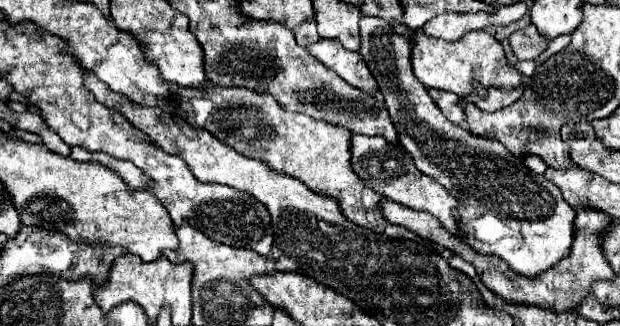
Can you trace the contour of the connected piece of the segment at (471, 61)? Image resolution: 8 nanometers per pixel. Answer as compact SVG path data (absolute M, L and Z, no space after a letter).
M393 24L393 28L397 34L403 34L413 44L411 48L413 74L427 88L439 88L453 92L457 96L467 96L473 92L473 80L481 82L485 88L497 86L503 90L513 90L523 84L521 74L507 64L501 44L485 30L481 32L473 30L455 42L447 42L441 38L427 36L423 30L411 30L405 24Z

